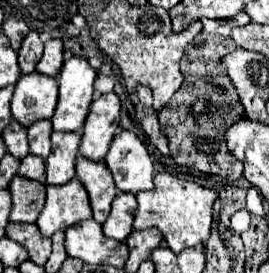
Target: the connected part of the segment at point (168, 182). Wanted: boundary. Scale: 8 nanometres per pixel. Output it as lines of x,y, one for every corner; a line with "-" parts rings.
157,173
153,181
155,181
155,189
137,193
139,207
135,211
133,229
157,227
163,233
165,243
173,253
179,253
185,247
203,245
211,235
211,219
213,219
211,207
217,199
217,191
201,187
193,181
179,179
169,173

